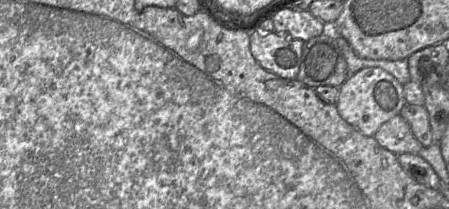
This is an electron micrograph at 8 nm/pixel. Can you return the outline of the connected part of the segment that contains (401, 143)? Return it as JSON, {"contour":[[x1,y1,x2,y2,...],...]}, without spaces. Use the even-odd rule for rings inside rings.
{"contour":[[400,115,384,122,373,137,380,146,396,155,402,153,418,154,423,148,412,134,407,121]]}

